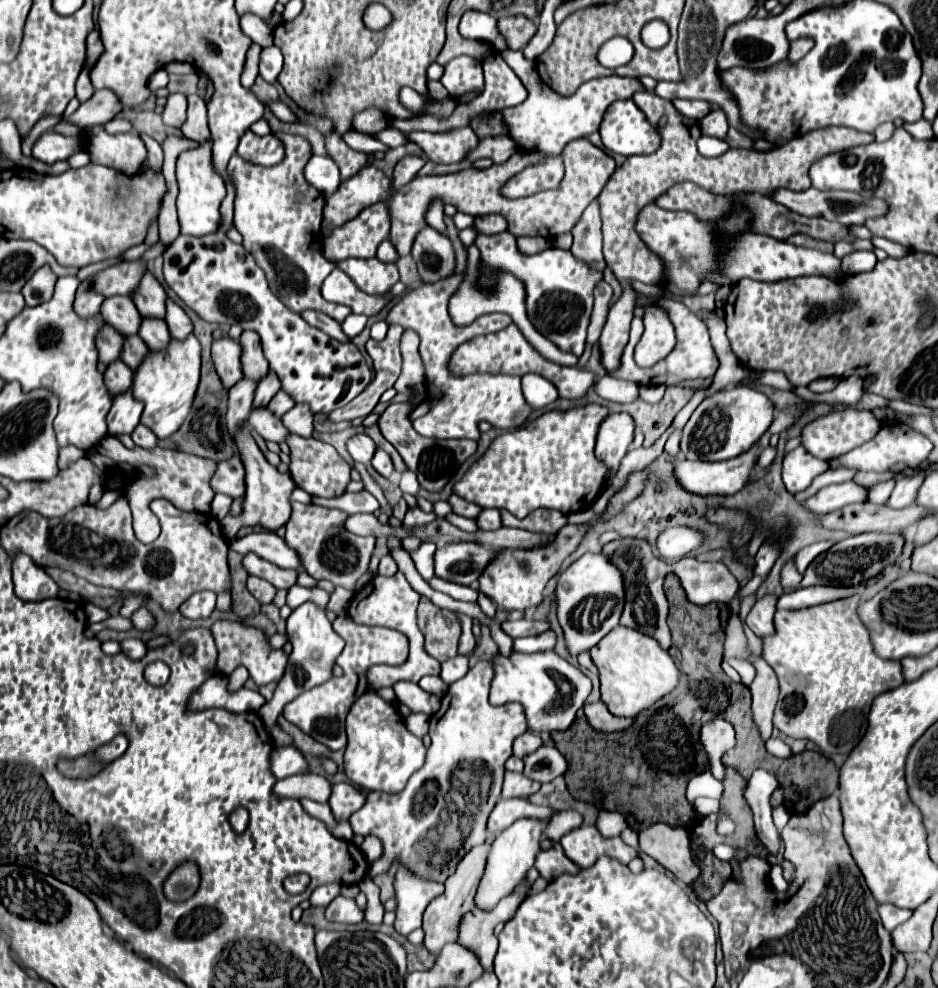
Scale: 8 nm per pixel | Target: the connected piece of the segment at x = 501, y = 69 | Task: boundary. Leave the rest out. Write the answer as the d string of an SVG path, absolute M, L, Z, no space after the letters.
M491 54L483 60L484 89L475 100L471 100L469 104L457 104L457 108L453 110L451 116L447 118L435 118L429 114L423 116L415 116L409 120L391 120L391 126L403 130L403 132L417 132L417 130L427 130L427 132L449 132L455 128L463 128L469 124L471 118L485 114L485 112L493 112L493 110L501 110L501 108L509 108L509 106L517 106L527 98L527 90L523 88L523 82L515 76L515 72L507 66L507 62L501 60L499 54Z

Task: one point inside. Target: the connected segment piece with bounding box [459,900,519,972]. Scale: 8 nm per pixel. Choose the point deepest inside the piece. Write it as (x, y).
(477, 932)

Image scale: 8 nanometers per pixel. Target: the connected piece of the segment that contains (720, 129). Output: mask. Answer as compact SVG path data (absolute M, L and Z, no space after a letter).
M721 108L711 110L703 120L699 120L699 126L701 126L701 132L707 134L707 136L715 136L715 138L721 138L721 140L727 138L729 124L727 124L727 116Z

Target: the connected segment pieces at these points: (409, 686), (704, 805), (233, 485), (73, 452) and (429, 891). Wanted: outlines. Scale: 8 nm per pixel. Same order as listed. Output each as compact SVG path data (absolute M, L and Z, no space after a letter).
M397 682L393 686L393 690L397 694L397 700L401 704L409 706L413 712L423 712L427 716L433 716L441 708L441 698L439 696L421 690L413 682Z
M697 798L695 800L695 808L707 816L707 814L717 814L719 812L719 802L717 800L711 800L711 798Z
M235 454L235 458L217 464L217 470L215 470L209 484L211 484L213 492L221 492L231 498L239 498L245 494L245 480L243 478L245 478L245 470L243 470L239 456Z
M63 446L63 448L59 450L59 468L63 470L63 468L71 466L75 460L79 460L79 458L83 458L83 456L85 456L83 450L79 450L79 448L75 448L75 446Z
M401 864L395 874L393 886L397 898L395 930L403 936L409 936L413 930L421 928L423 912L429 906L429 902L443 892L443 884L423 880L421 876L415 876L411 868Z

